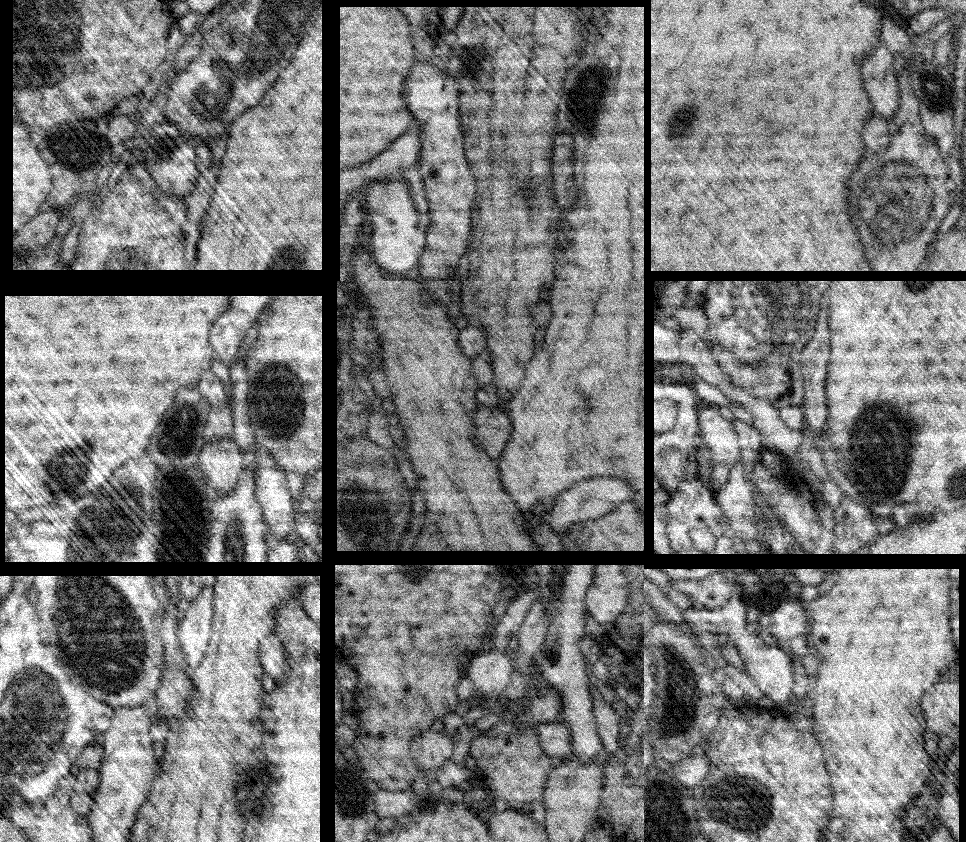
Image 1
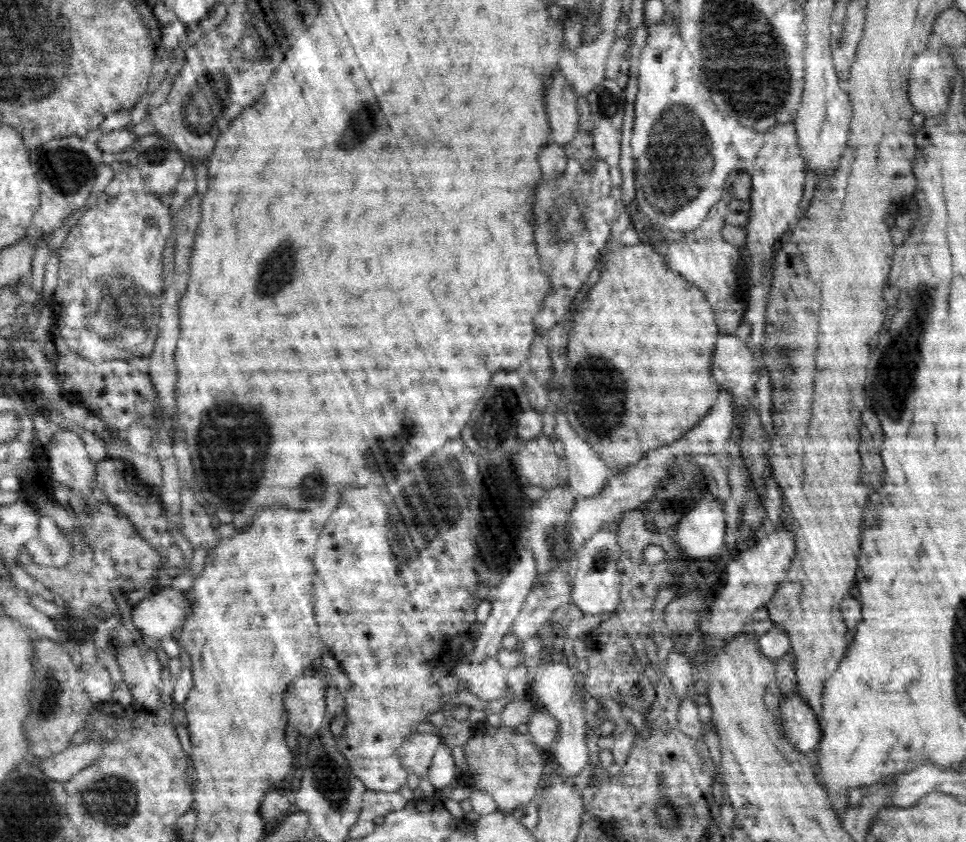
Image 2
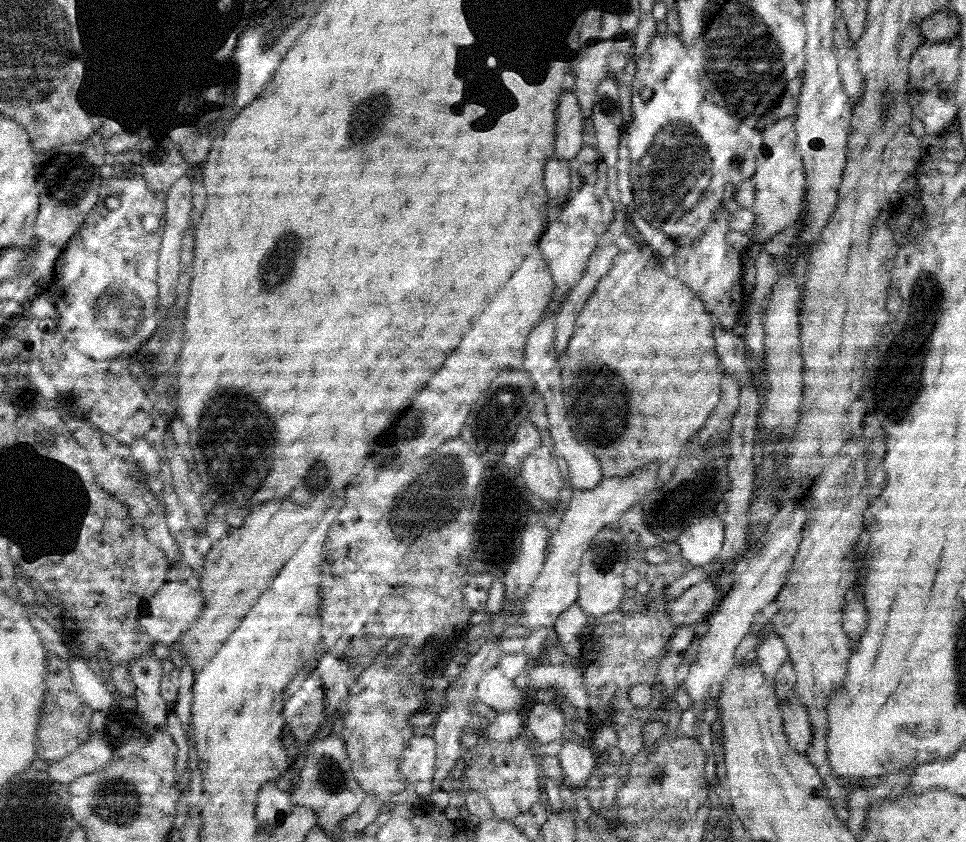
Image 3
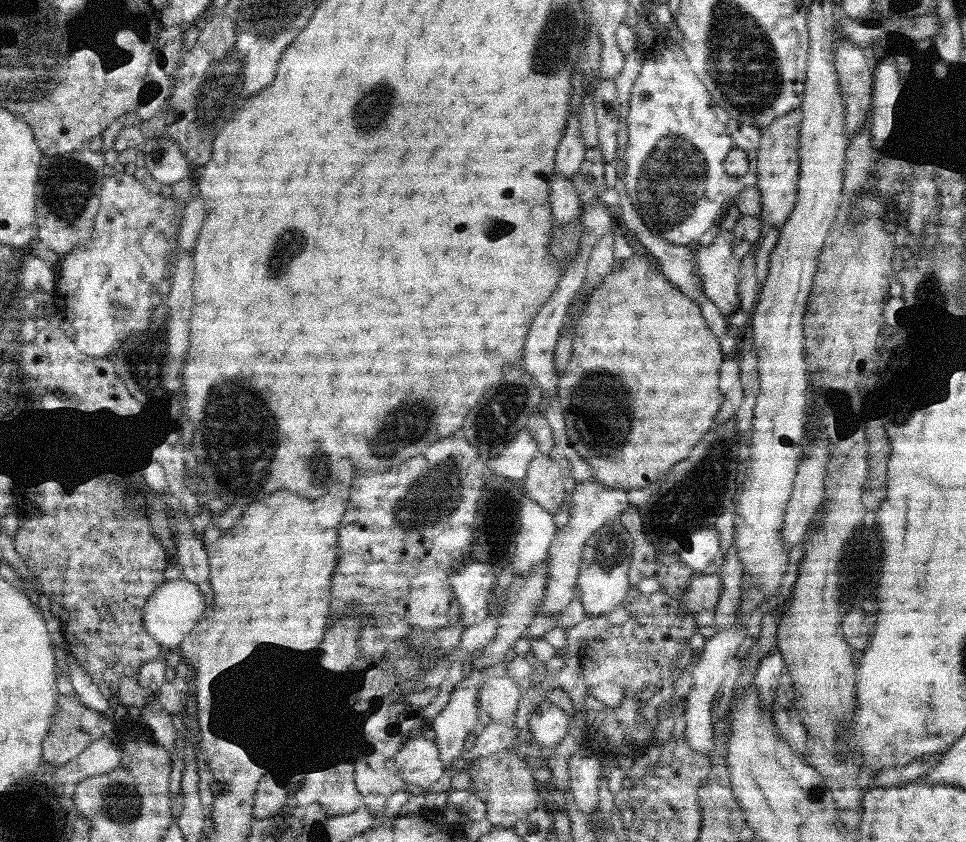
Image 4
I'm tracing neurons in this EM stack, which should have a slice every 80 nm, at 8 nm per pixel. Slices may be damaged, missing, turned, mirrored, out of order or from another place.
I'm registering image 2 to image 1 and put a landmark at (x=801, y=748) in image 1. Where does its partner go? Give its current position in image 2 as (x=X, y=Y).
(x=165, y=741)

